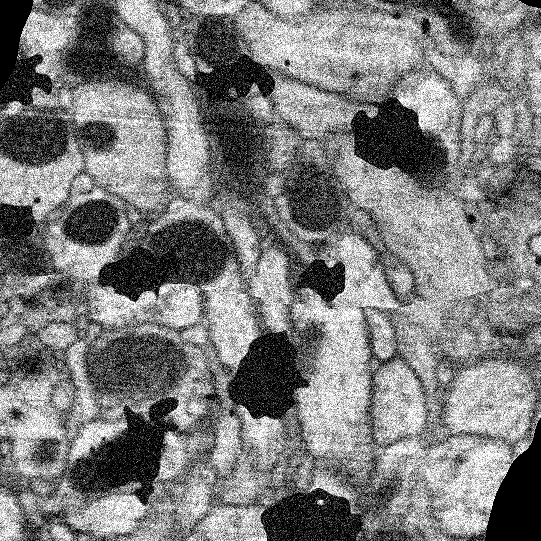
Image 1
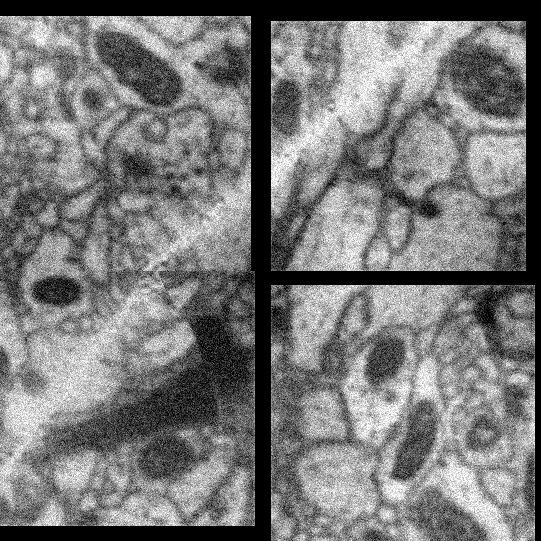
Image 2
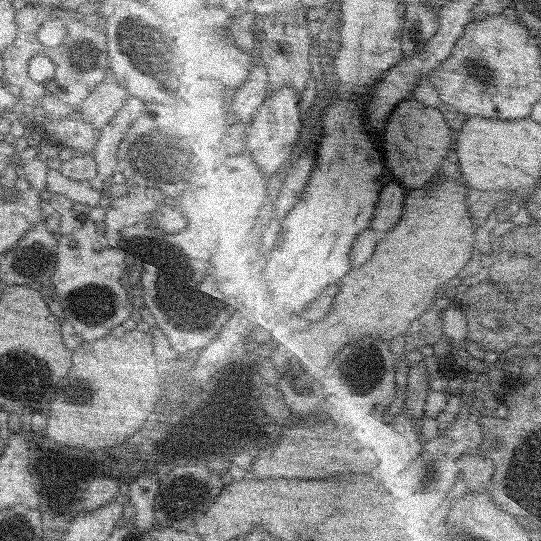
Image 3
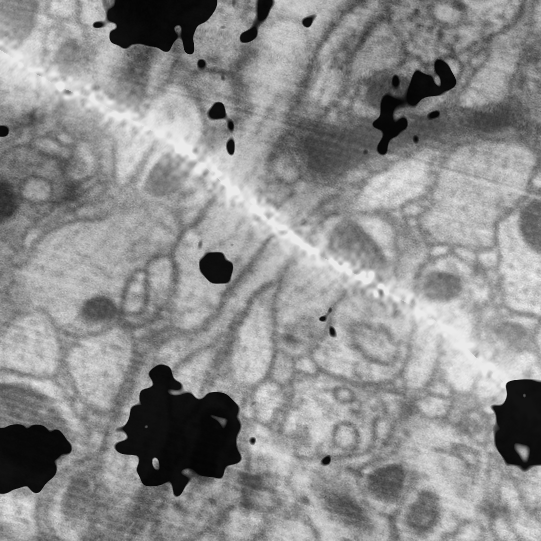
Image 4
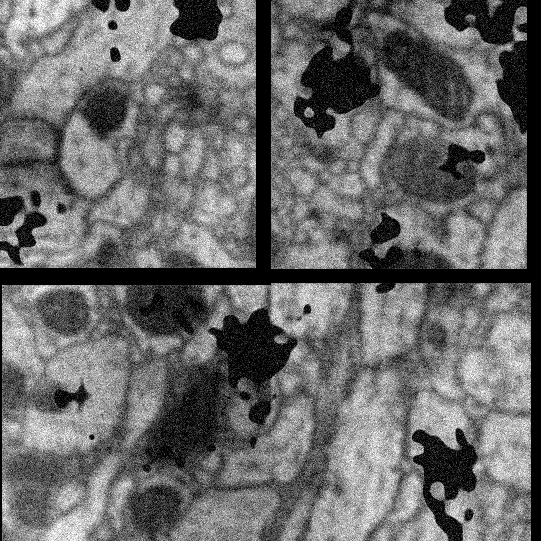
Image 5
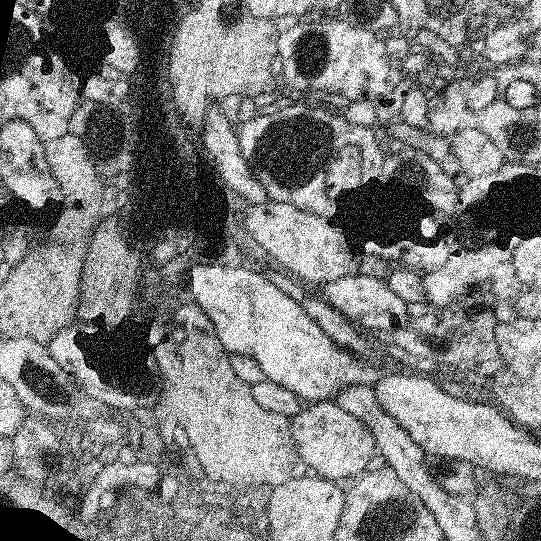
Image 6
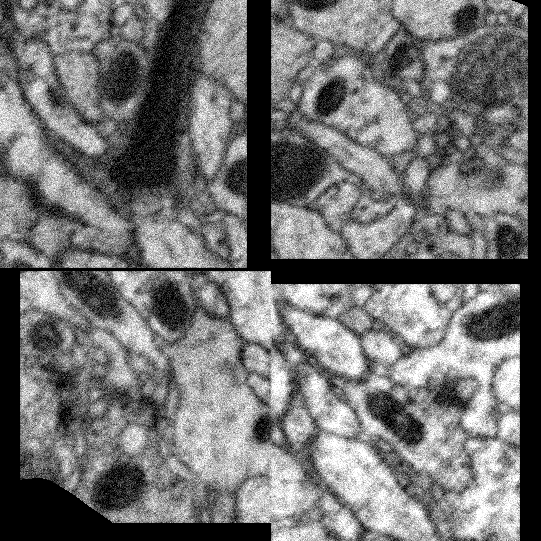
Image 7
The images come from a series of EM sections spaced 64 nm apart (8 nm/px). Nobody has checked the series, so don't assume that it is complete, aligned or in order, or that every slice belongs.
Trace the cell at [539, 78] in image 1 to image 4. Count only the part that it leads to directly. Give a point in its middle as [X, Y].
[59, 2]

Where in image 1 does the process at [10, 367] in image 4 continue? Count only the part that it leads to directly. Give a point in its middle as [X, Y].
[497, 398]

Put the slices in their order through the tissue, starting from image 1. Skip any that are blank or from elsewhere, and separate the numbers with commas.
1, 5, 3, 6, 2, 7, 4

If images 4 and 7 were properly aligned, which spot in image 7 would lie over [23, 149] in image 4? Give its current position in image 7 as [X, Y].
[89, 434]

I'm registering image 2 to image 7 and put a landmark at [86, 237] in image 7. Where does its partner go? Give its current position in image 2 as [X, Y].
[342, 427]

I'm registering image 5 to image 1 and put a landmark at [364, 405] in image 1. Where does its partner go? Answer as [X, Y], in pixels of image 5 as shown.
[403, 426]

